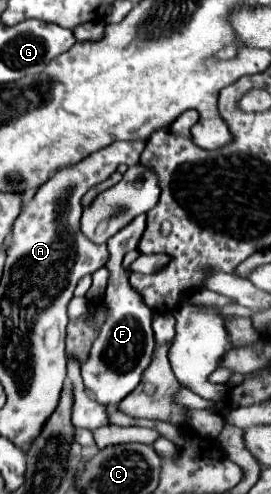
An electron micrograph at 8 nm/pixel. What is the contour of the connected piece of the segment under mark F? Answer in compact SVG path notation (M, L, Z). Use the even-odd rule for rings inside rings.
M138 215L122 231L118 231L112 239L108 239L110 259L106 263L106 269L110 271L110 281L104 295L106 319L98 331L98 337L94 339L94 345L90 347L88 359L82 363L82 379L86 389L92 393L96 403L106 407L118 405L126 395L130 395L138 387L142 373L148 369L154 355L150 309L144 303L142 295L136 289L132 289L128 281L128 271L124 271L122 267L124 253L138 247L144 229L146 229L146 215Z

